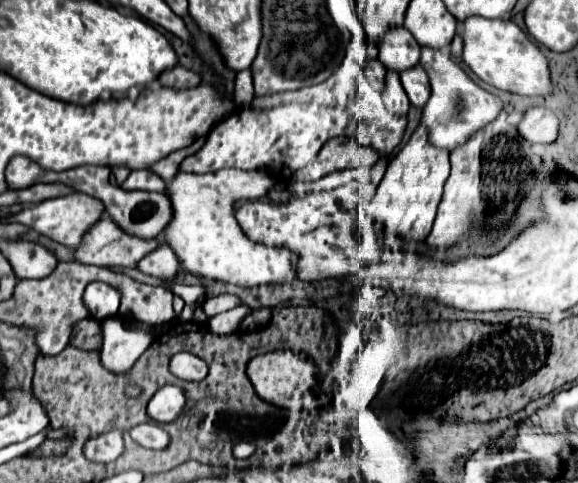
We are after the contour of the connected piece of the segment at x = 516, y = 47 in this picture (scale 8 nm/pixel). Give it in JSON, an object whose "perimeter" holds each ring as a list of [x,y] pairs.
{"perimeter":[[[467,17],[459,21],[461,39],[463,39],[463,61],[469,69],[483,79],[485,83],[519,93],[519,95],[547,95],[549,85],[549,67],[541,49],[509,19],[487,19],[487,17]]]}

